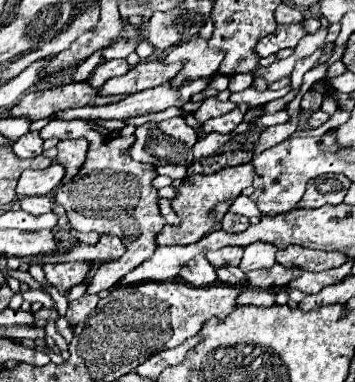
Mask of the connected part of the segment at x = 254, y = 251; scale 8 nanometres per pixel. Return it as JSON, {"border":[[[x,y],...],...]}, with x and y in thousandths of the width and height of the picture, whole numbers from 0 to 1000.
{"border":[[[707,636],[690,647],[690,662],[685,662],[673,699],[685,709],[769,699],[775,694],[775,662],[780,662],[780,647],[769,647],[763,636]]]}

